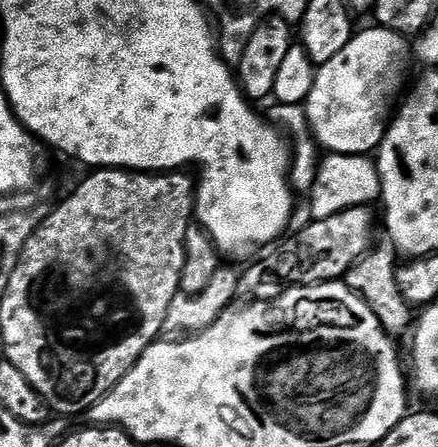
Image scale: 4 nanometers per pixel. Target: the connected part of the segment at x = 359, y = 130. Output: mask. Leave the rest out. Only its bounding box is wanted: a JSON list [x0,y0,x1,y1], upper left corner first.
[306,24,414,154]

